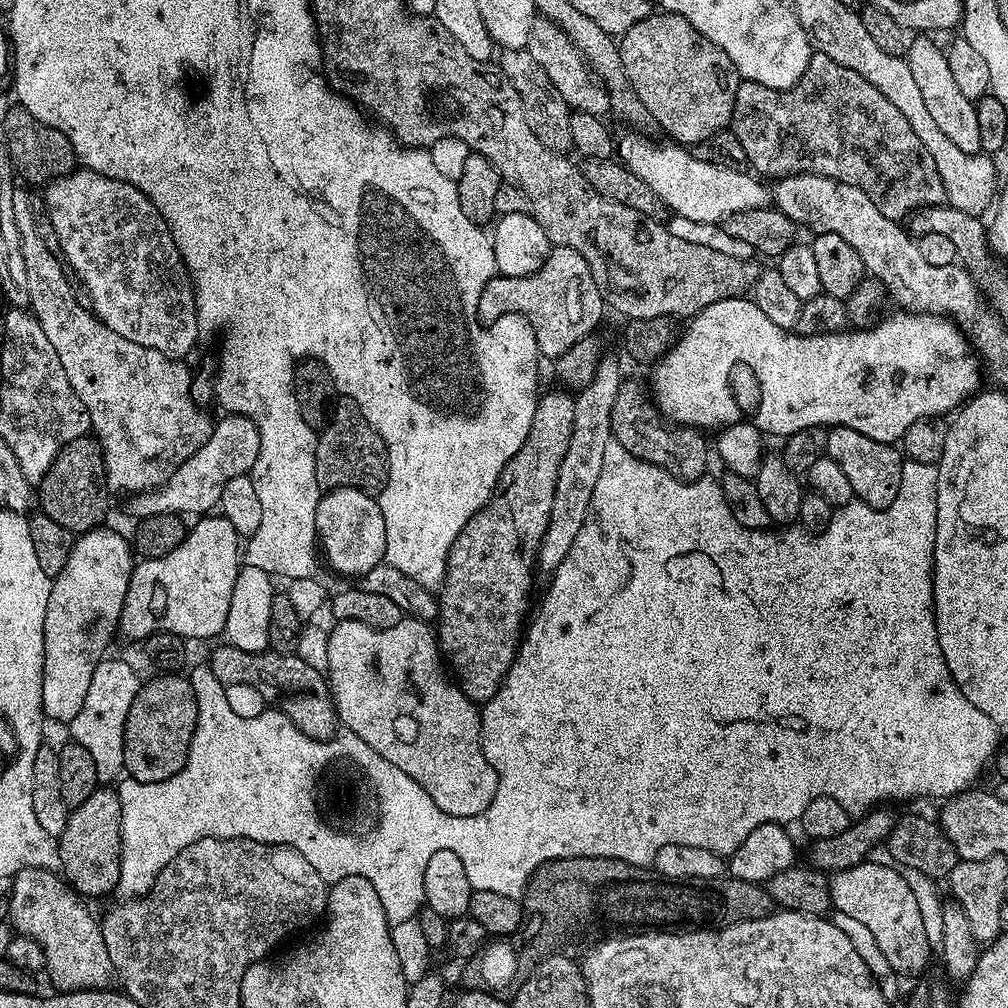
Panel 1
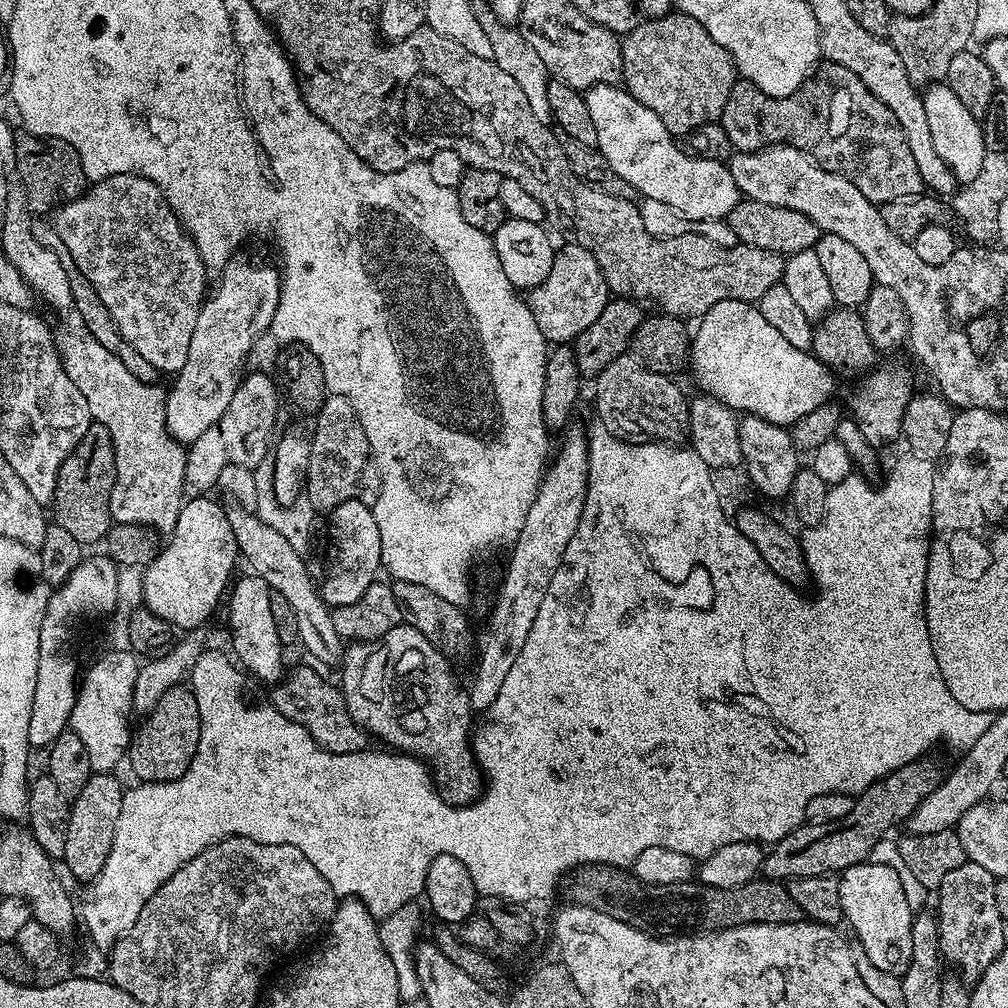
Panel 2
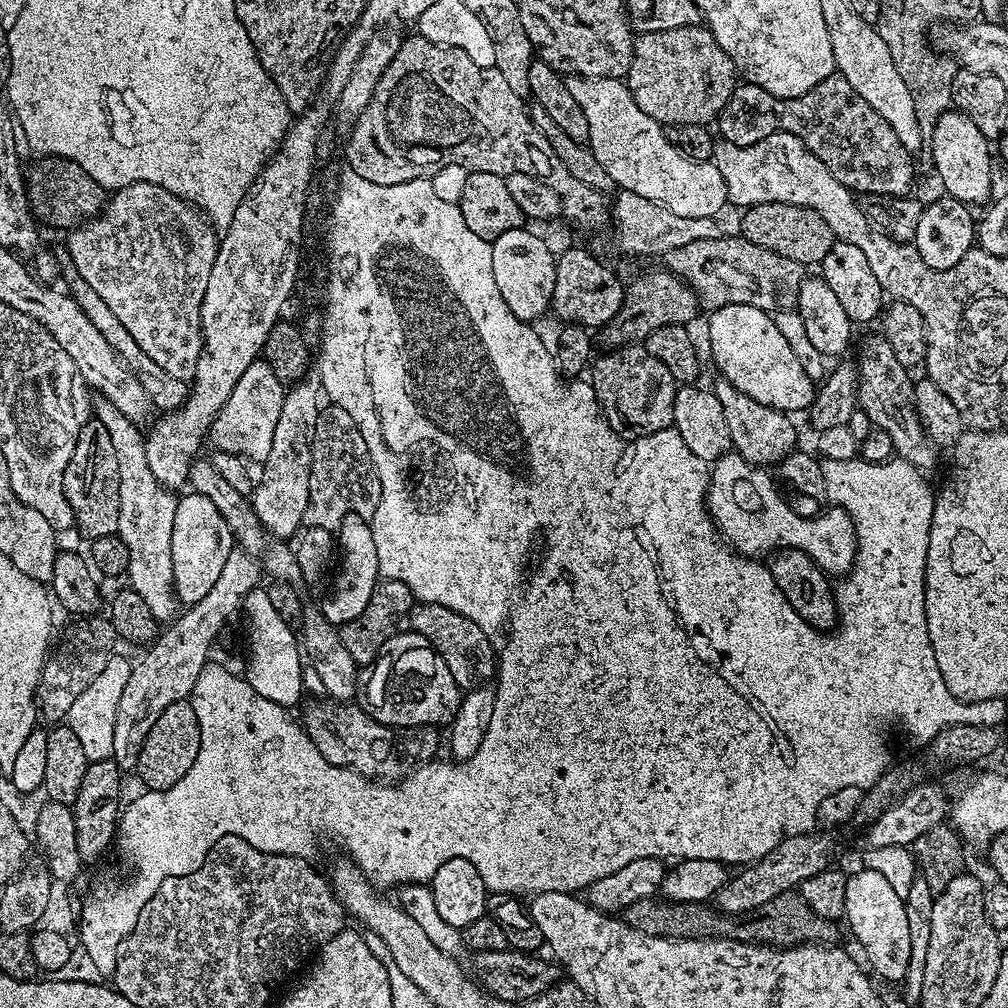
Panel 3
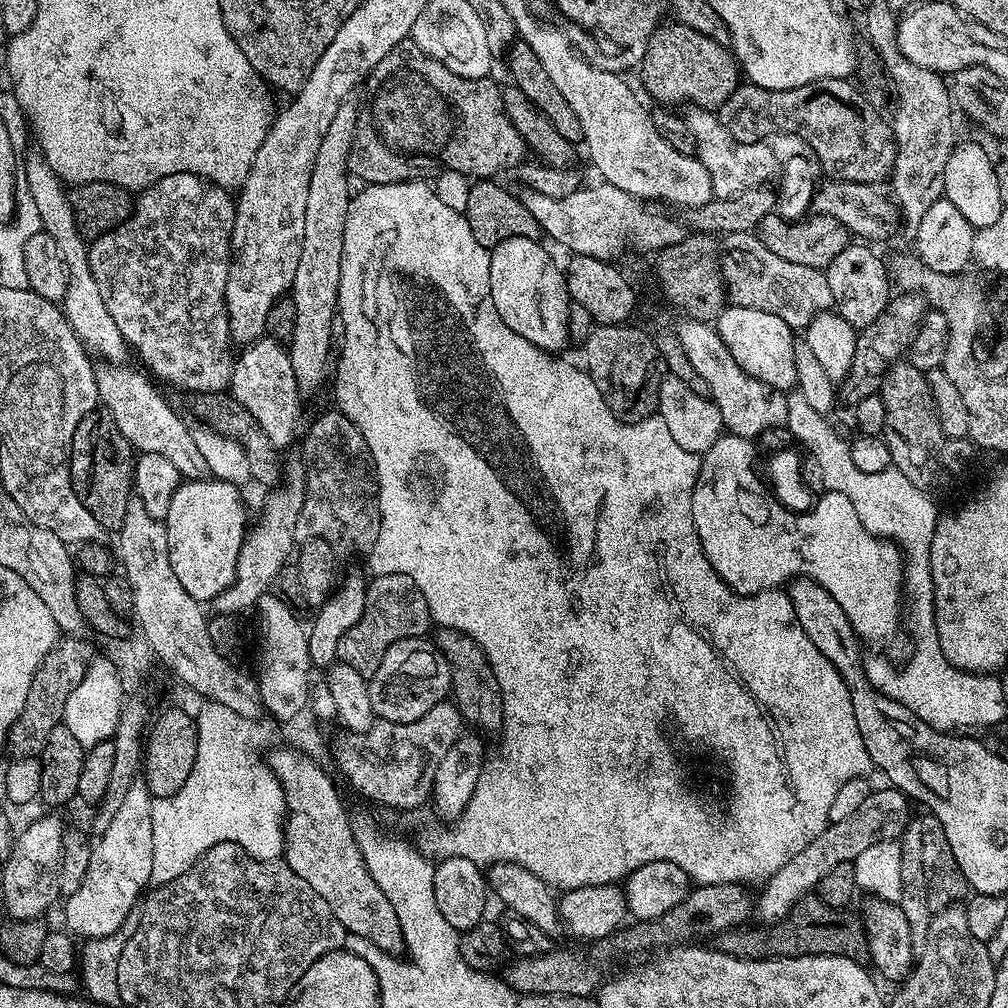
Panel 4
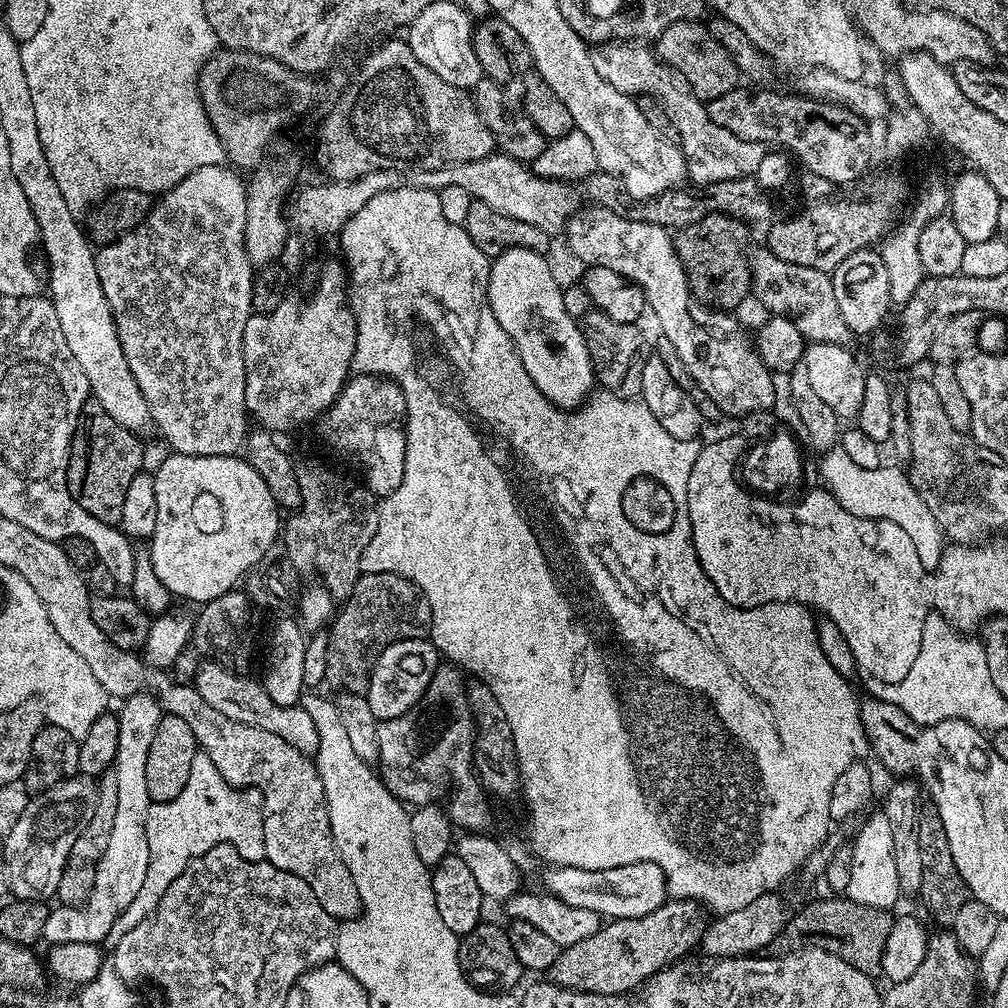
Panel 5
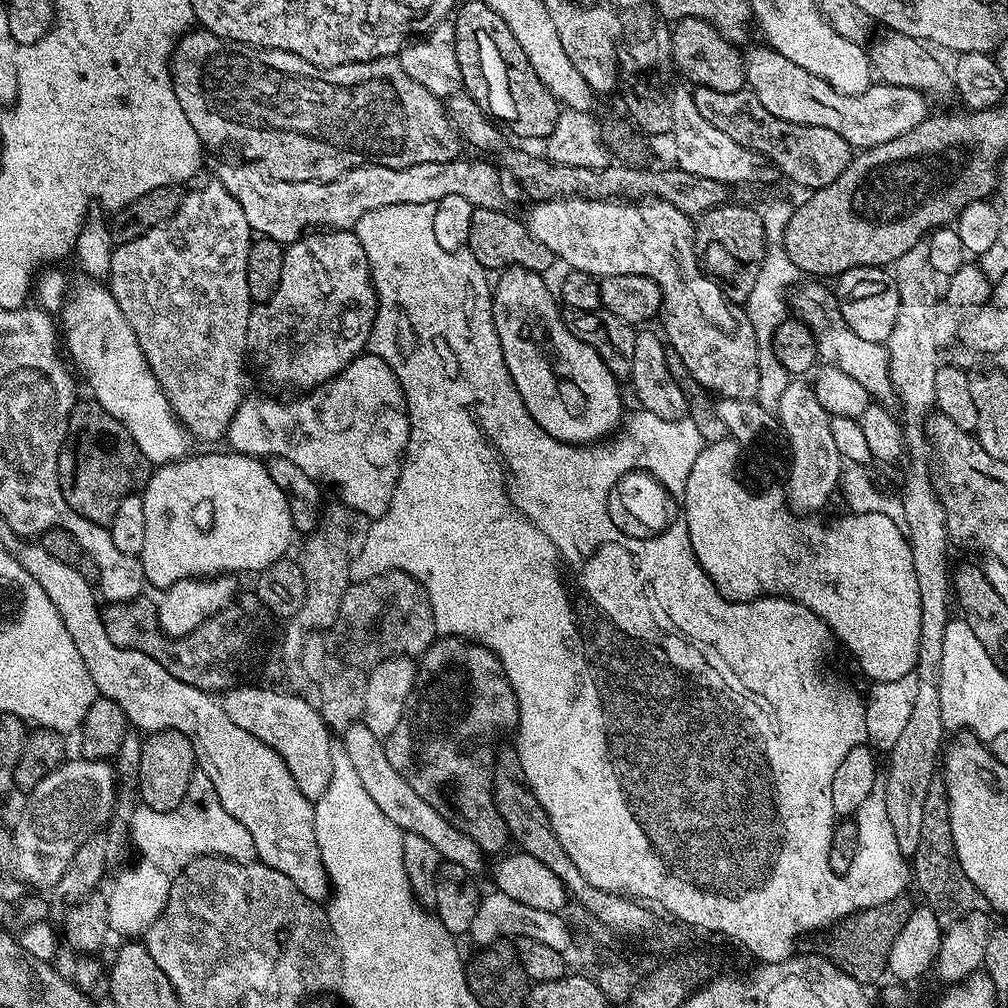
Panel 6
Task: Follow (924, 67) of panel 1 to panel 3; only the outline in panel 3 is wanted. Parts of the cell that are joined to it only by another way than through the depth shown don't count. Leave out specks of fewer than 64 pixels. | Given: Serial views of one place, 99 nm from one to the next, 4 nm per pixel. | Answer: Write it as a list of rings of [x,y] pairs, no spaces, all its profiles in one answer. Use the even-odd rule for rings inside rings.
[[[957,110],[944,112],[932,128],[930,139],[932,139],[932,164],[936,167],[936,176],[940,179],[941,186],[944,187],[941,189],[947,195],[969,206],[977,206],[976,204],[992,196],[992,173],[994,171],[992,156],[994,160],[994,152],[990,147],[990,140],[983,136],[977,126],[974,126],[974,122],[967,117],[967,114]]]

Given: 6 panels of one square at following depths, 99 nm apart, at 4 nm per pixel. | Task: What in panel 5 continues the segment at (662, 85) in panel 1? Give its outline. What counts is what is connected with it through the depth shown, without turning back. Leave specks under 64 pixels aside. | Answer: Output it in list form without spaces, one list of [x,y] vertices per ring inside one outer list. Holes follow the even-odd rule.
[[[701,21],[674,22],[666,26],[660,36],[655,37],[654,44],[655,55],[674,70],[678,70],[678,74],[685,76],[686,82],[690,82],[694,94],[702,102],[718,98],[718,94],[726,94],[741,83],[742,77],[734,58],[730,58],[722,42],[712,36],[711,27],[705,26]]]

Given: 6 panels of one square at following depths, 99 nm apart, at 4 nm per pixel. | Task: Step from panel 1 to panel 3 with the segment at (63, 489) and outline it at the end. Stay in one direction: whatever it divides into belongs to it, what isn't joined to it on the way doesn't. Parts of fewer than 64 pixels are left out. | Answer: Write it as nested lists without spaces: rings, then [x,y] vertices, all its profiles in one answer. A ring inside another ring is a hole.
[[[89,418],[82,426],[76,439],[74,454],[64,471],[64,493],[70,502],[70,510],[76,519],[75,527],[81,528],[88,535],[89,541],[114,536],[118,533],[118,454],[114,454],[114,441],[110,438],[110,430],[102,426],[102,422]]]

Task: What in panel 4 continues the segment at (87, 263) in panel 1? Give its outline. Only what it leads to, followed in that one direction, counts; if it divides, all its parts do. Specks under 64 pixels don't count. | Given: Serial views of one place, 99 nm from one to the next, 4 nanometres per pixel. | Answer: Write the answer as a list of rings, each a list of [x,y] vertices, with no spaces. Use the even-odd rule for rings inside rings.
[[[175,172],[166,178],[162,178],[157,184],[147,185],[135,197],[134,211],[128,217],[128,220],[88,244],[90,274],[94,274],[94,282],[98,282],[98,291],[102,294],[102,302],[106,302],[106,310],[110,310],[110,318],[114,318],[114,323],[118,325],[118,330],[123,334],[124,341],[129,344],[135,355],[136,352],[140,355],[141,362],[149,369],[144,368],[156,380],[158,378],[162,383],[169,384],[172,388],[181,388],[184,392],[193,392],[193,394],[224,392],[232,383],[234,352],[228,349],[228,344],[231,345],[233,339],[228,325],[226,306],[224,305],[224,291],[226,290],[226,278],[228,277],[228,263],[232,261],[232,231],[234,230],[235,217],[236,201],[229,189],[217,188],[212,181],[204,179],[203,176],[196,176],[192,172]]]

